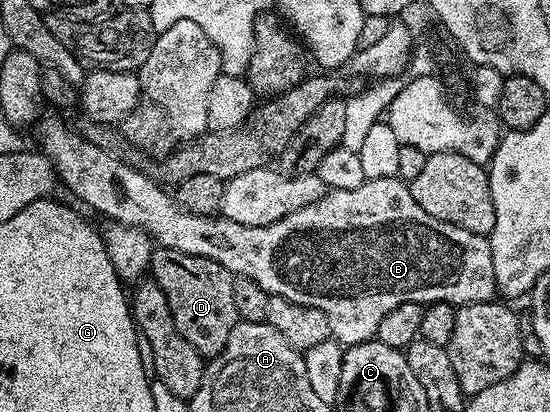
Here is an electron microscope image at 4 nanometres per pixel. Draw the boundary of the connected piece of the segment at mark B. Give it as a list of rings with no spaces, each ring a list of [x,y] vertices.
[[[45,114],[34,127],[36,139],[40,142],[39,150],[56,168],[59,182],[63,186],[65,183],[86,206],[105,215],[105,220],[139,227],[160,247],[218,261],[218,265],[232,272],[233,276],[241,275],[258,281],[267,295],[286,297],[286,301],[322,309],[330,321],[331,338],[341,345],[375,339],[382,317],[386,317],[390,309],[398,309],[398,305],[451,303],[458,308],[467,303],[490,303],[497,298],[494,257],[487,238],[470,233],[470,229],[458,229],[458,225],[450,225],[450,221],[430,217],[430,213],[414,201],[411,186],[399,177],[369,179],[358,189],[328,189],[317,203],[306,205],[270,225],[242,225],[219,214],[195,215],[184,211],[151,174],[135,171],[130,164],[119,159],[119,154],[98,149],[98,145],[86,141],[79,130],[71,131],[56,116],[59,114],[48,114],[52,115]]]

